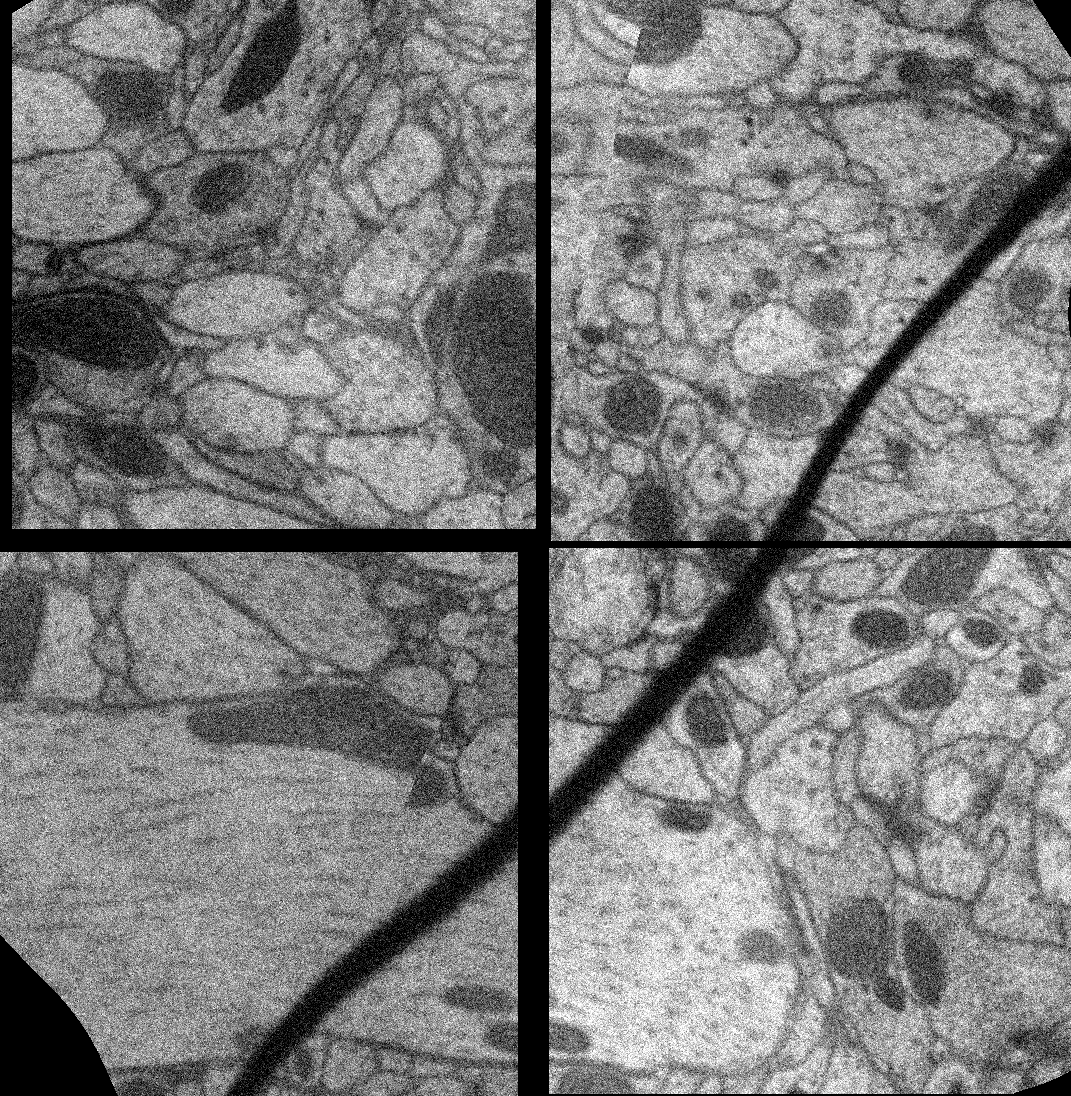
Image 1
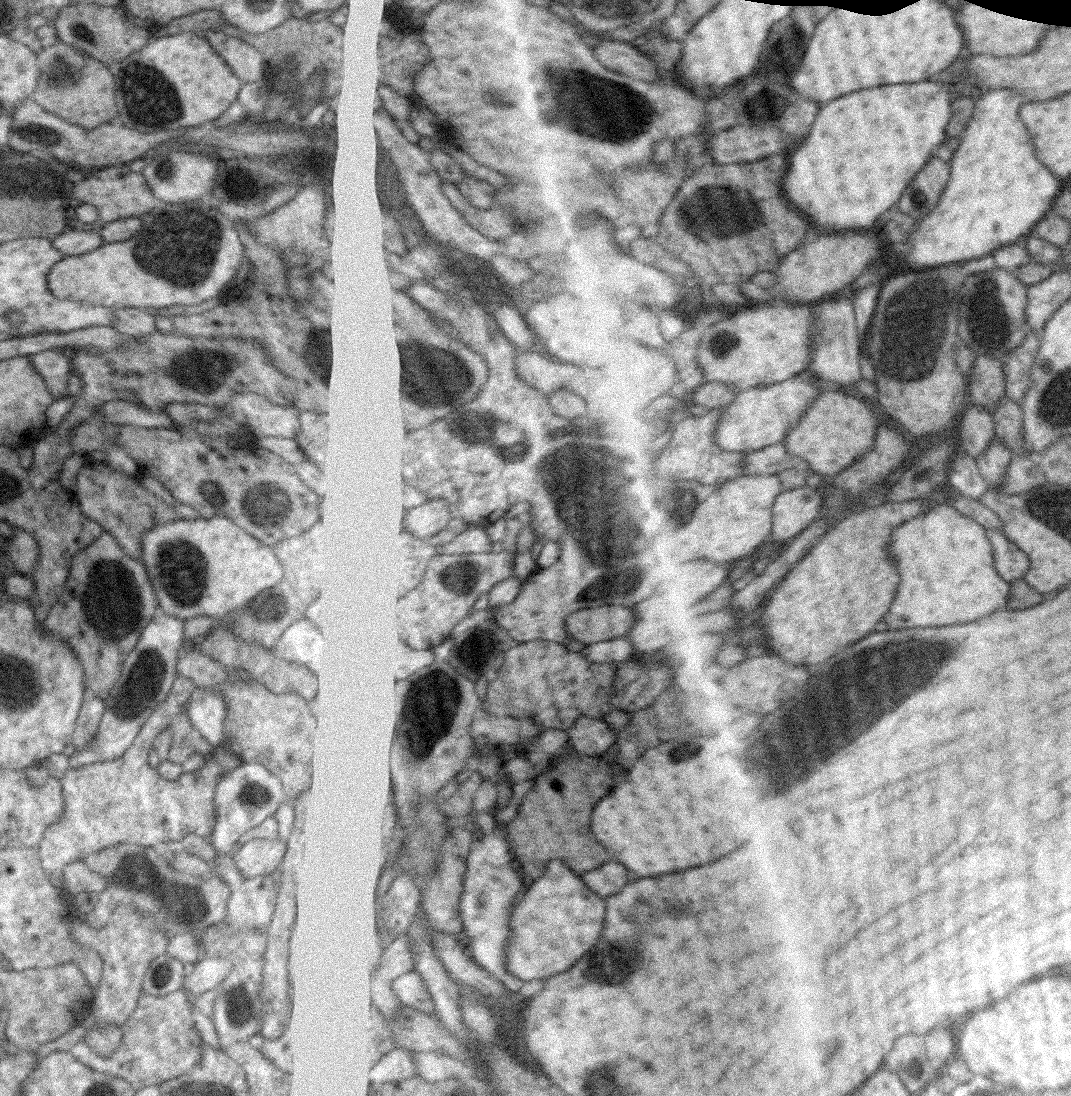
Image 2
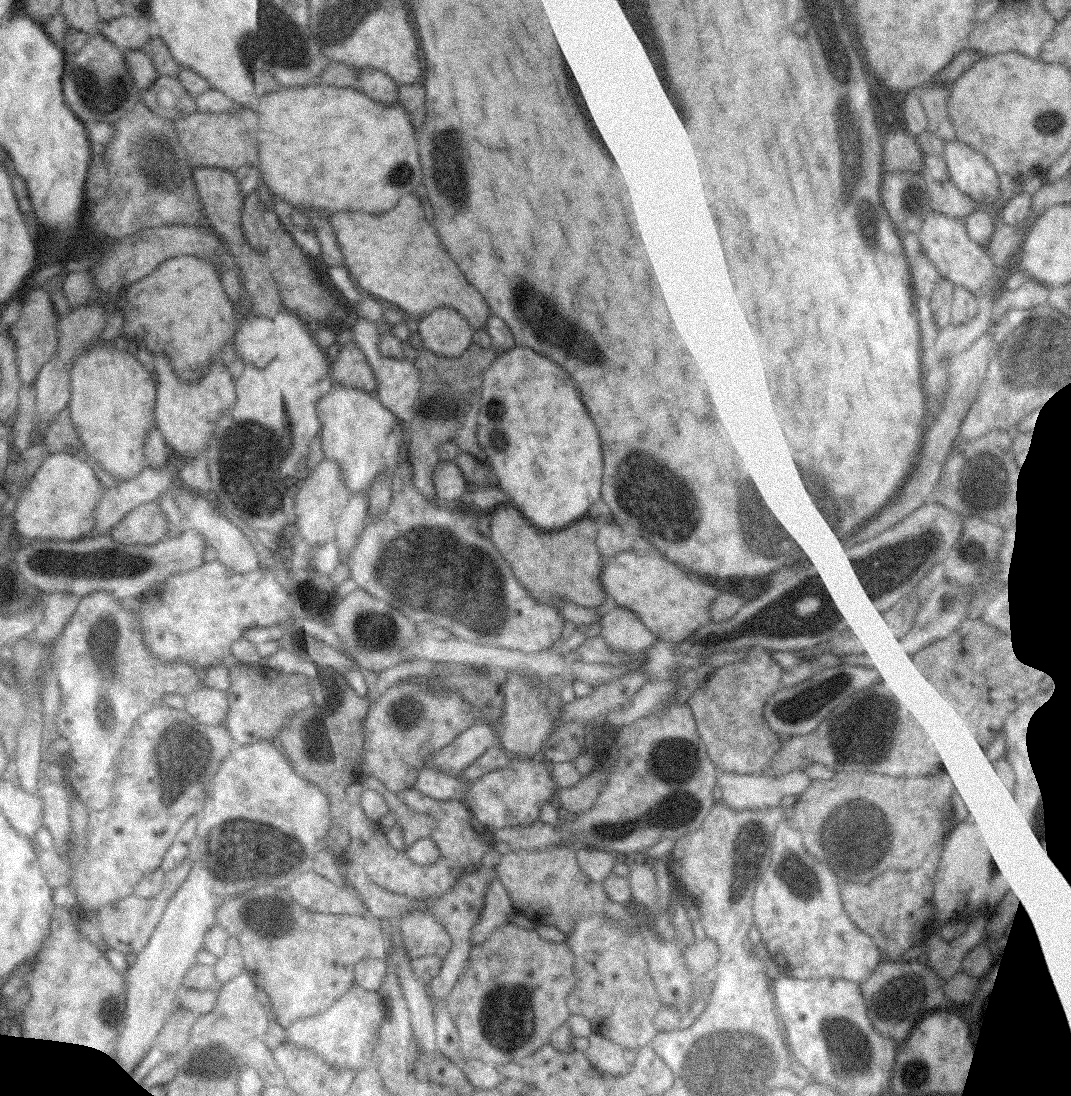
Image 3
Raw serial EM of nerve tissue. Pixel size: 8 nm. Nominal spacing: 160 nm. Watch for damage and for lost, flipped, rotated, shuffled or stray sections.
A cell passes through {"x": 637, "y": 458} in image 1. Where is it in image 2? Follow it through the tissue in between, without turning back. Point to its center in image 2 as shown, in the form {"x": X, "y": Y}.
{"x": 505, "y": 593}

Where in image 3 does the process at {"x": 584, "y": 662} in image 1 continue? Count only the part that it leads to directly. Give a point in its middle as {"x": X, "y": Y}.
{"x": 449, "y": 482}

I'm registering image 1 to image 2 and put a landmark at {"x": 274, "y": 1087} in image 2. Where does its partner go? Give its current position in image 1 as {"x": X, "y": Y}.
{"x": 911, "y": 820}

